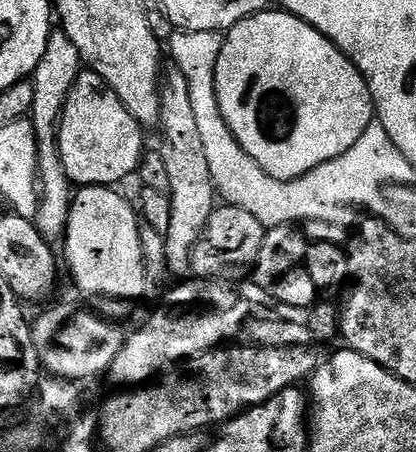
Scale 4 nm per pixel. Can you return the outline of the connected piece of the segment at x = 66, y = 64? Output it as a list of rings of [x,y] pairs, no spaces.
[[[61,29],[51,30],[48,45],[44,45],[44,57],[40,57],[40,65],[36,65],[32,82],[34,85],[34,100],[29,118],[36,129],[38,138],[38,214],[36,222],[38,229],[52,245],[63,242],[66,233],[66,221],[70,212],[72,184],[64,173],[64,165],[58,152],[58,118],[62,116],[64,101],[78,72],[84,64],[76,45],[72,45],[69,37]]]

